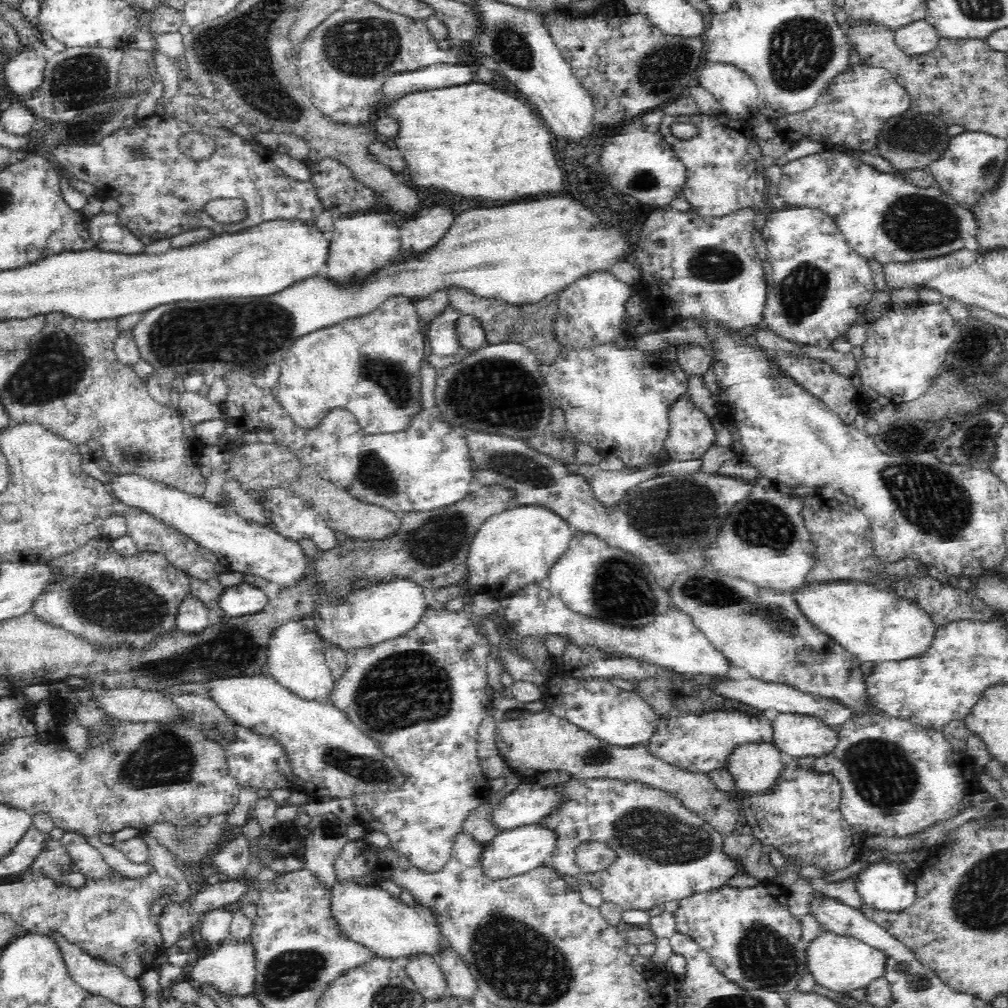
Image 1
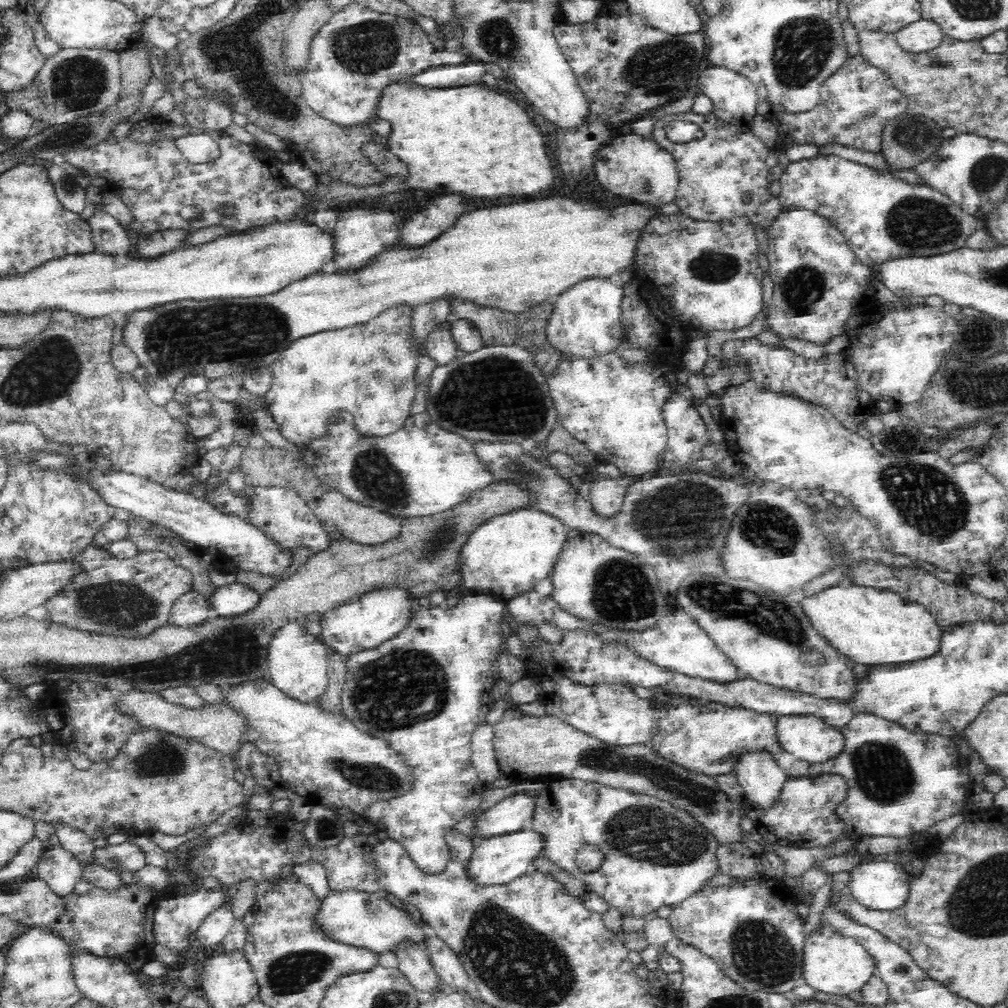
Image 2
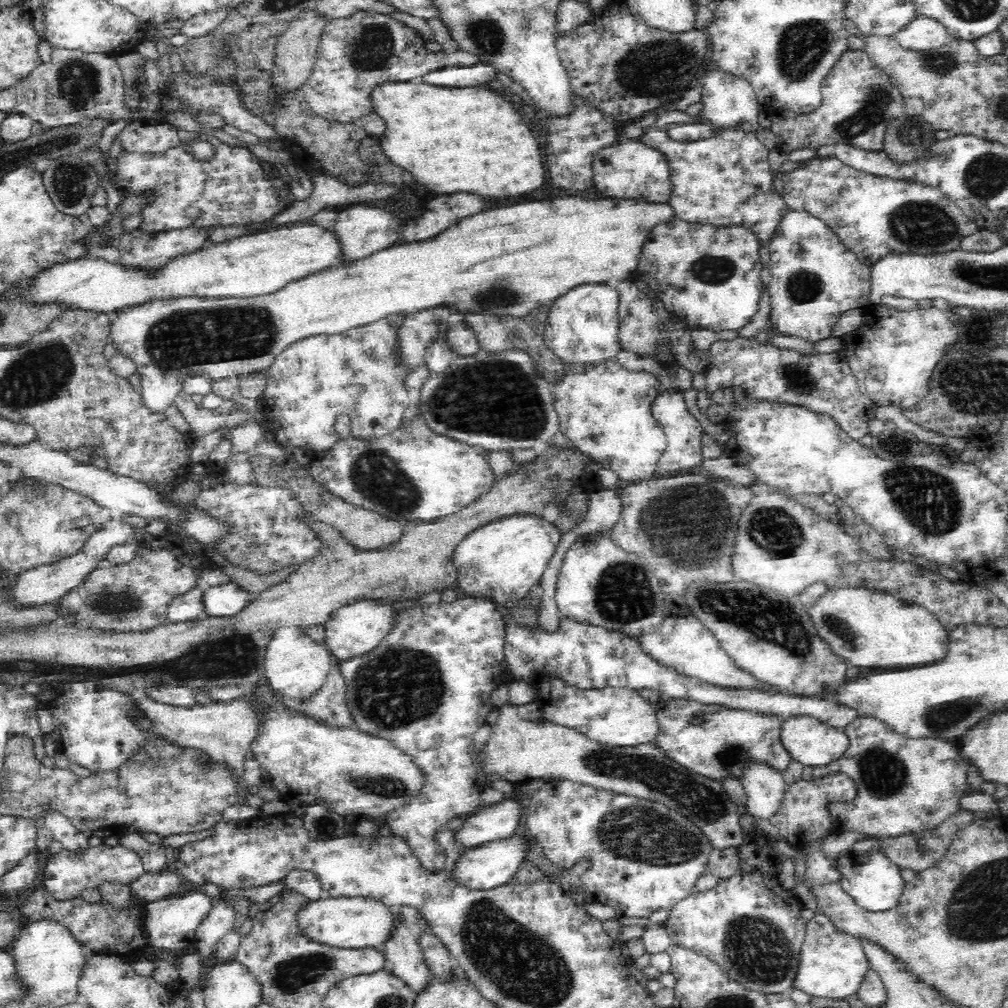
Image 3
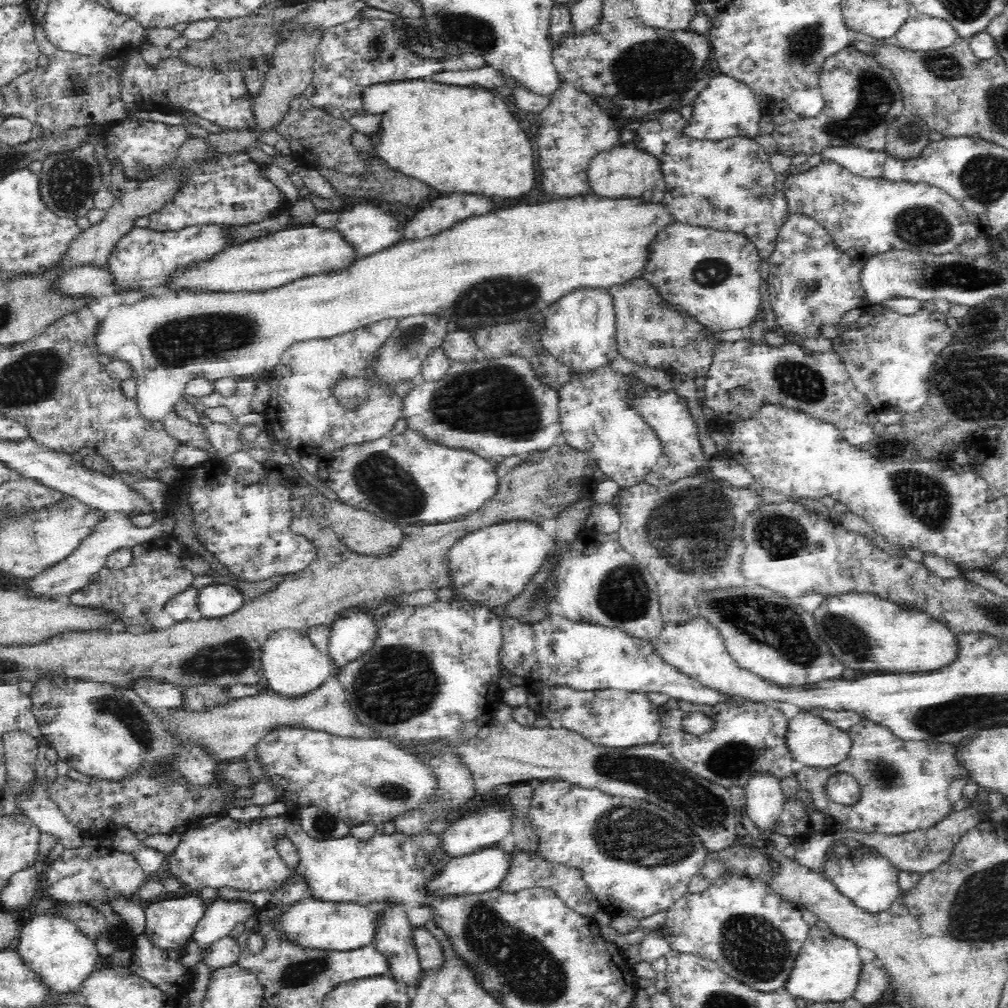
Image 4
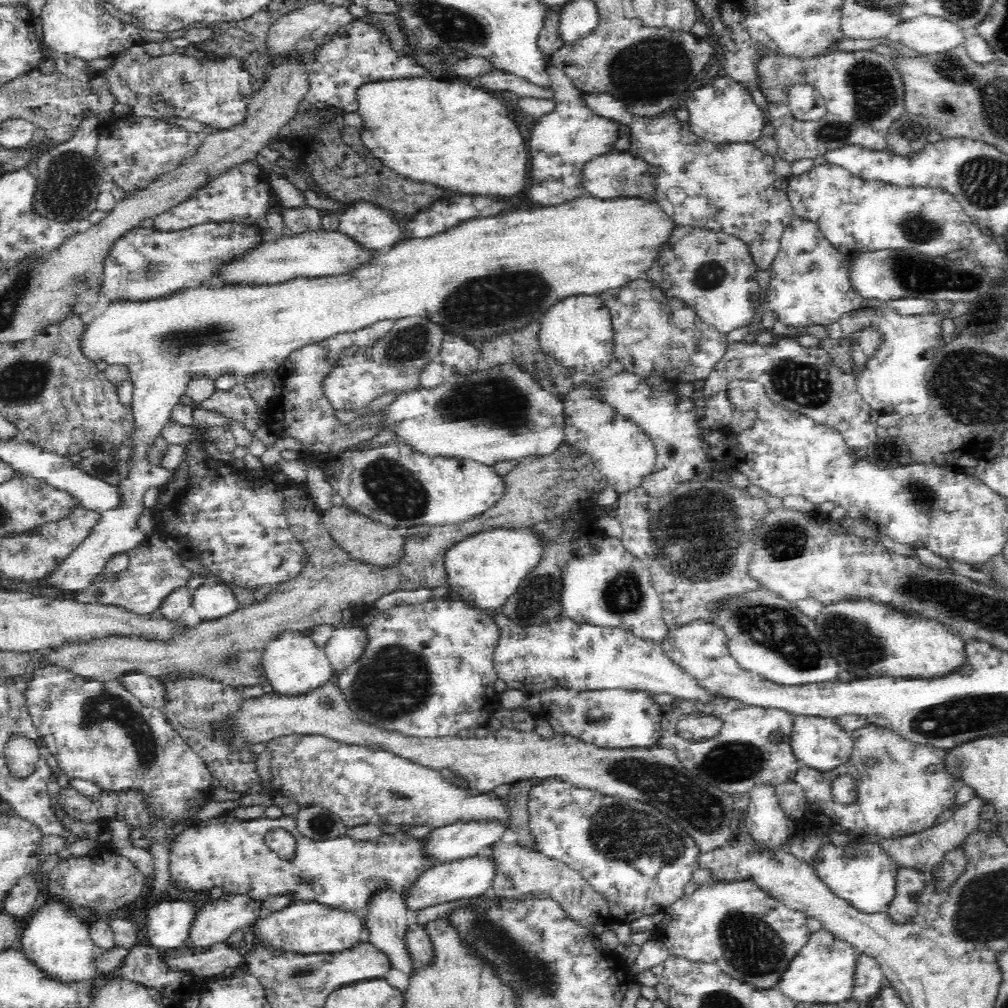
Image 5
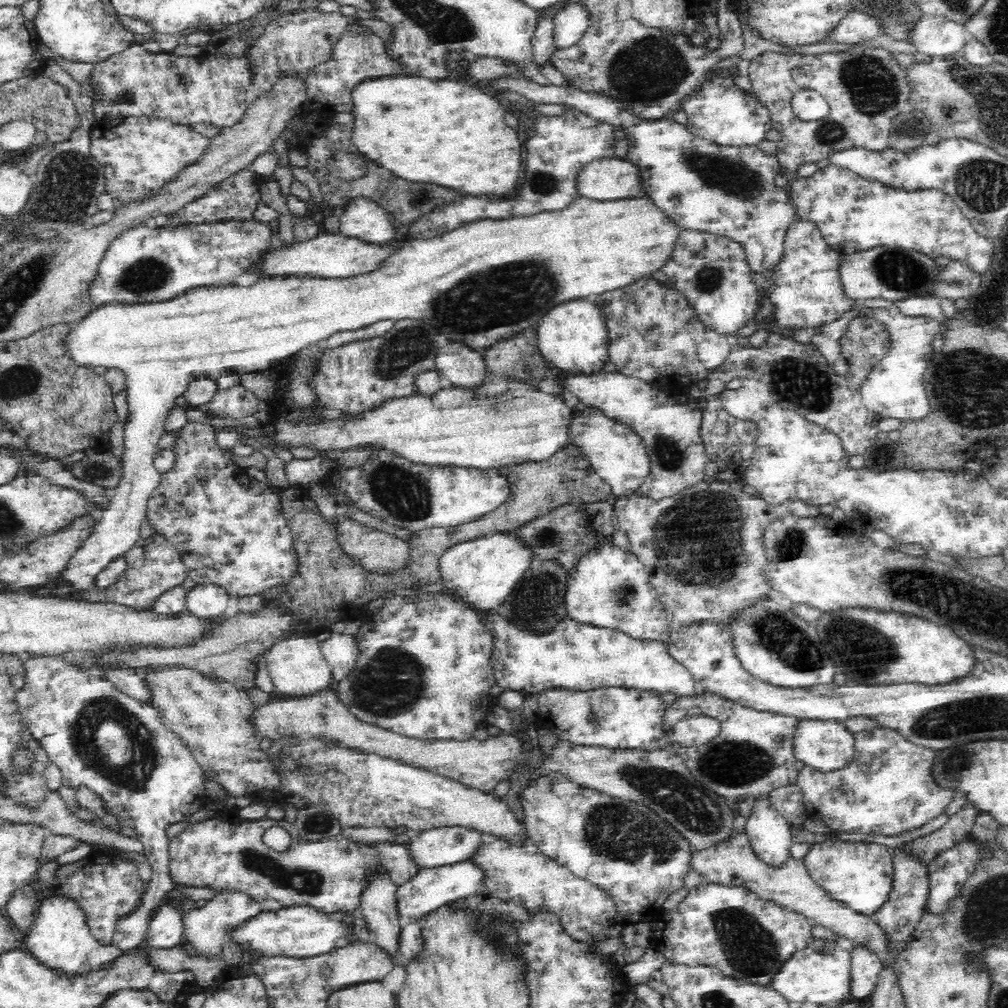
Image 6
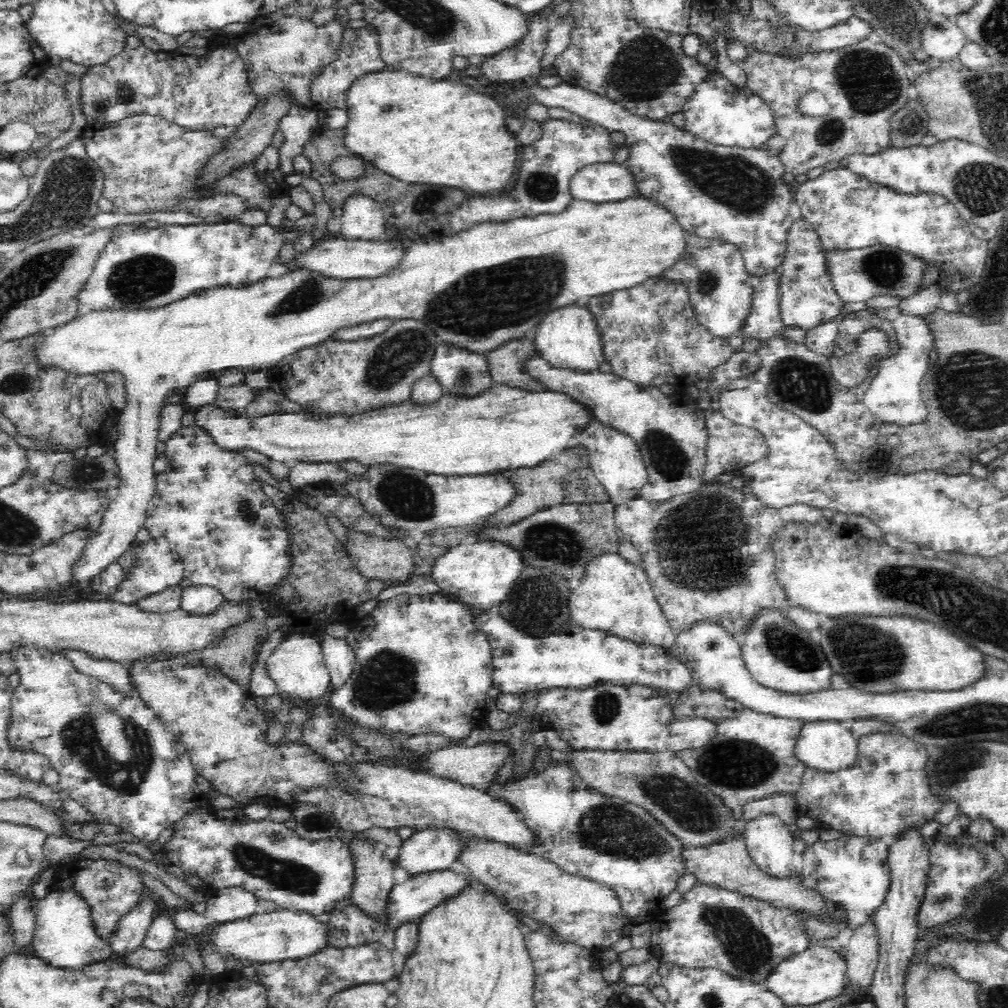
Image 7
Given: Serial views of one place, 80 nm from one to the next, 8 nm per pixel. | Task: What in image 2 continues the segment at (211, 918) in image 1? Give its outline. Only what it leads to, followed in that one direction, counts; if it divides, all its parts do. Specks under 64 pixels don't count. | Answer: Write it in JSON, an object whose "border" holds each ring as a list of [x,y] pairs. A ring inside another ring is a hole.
{"border":[[[220,906],[209,914],[198,928],[196,936],[199,944],[207,950],[218,948],[230,933],[234,920],[230,907]]]}

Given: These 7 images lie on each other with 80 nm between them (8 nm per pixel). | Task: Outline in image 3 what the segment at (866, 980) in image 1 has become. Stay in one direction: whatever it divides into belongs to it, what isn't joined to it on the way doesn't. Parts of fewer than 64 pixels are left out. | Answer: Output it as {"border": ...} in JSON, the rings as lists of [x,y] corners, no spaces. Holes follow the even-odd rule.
{"border":[[[776,840],[768,841],[768,846],[791,861],[795,876],[798,877],[796,879],[797,886],[792,892],[804,907],[815,912],[814,916],[807,922],[807,934],[800,952],[800,968],[798,968],[798,974],[796,974],[794,987],[808,992],[812,997],[845,999],[856,994],[864,982],[866,972],[871,970],[870,961],[863,951],[863,946],[855,936],[838,931],[829,916],[818,910],[816,897],[804,884],[806,865],[800,864],[794,858],[796,849],[790,844],[782,842],[782,840],[778,840],[778,842]]]}

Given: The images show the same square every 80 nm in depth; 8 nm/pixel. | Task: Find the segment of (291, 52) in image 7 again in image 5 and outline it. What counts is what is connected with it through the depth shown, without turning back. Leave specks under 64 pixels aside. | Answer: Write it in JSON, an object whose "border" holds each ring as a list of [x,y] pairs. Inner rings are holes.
{"border":[[[318,1],[314,4],[308,4],[300,10],[292,12],[286,16],[282,16],[280,20],[276,20],[276,24],[272,26],[269,33],[269,45],[267,49],[267,55],[270,58],[269,68],[273,66],[274,58],[281,57],[294,49],[300,51],[300,55],[304,57],[304,61],[308,64],[312,64],[315,59],[315,52],[317,46],[330,40],[330,36],[334,32],[338,32],[338,29],[345,24],[348,24],[355,17],[350,14],[350,3],[340,4],[340,6],[332,6],[332,4],[326,4],[326,2]]]}

